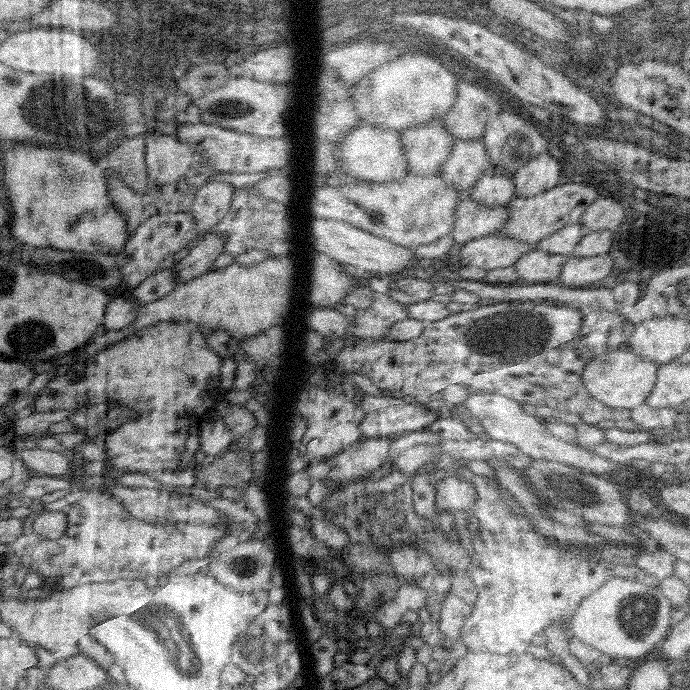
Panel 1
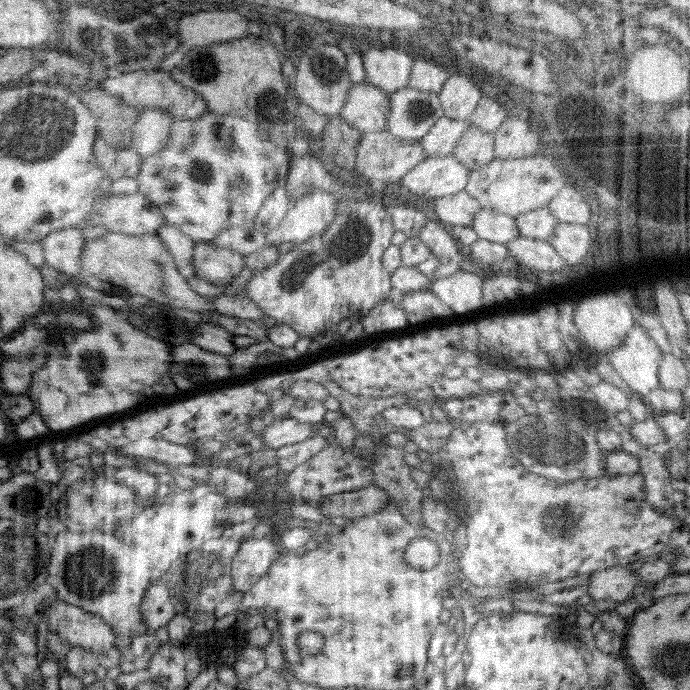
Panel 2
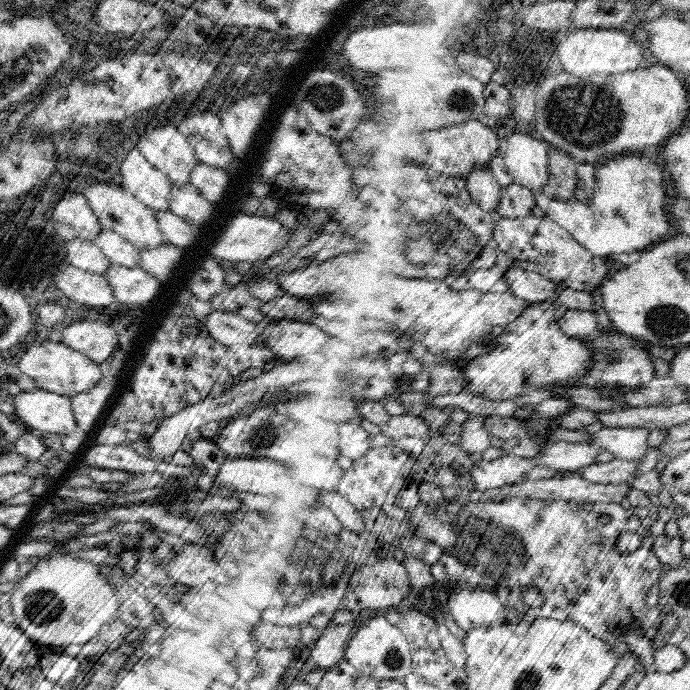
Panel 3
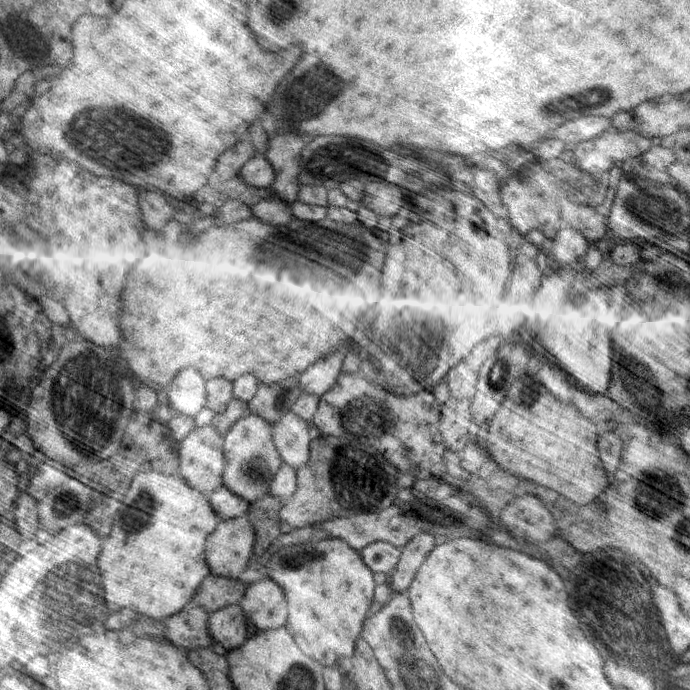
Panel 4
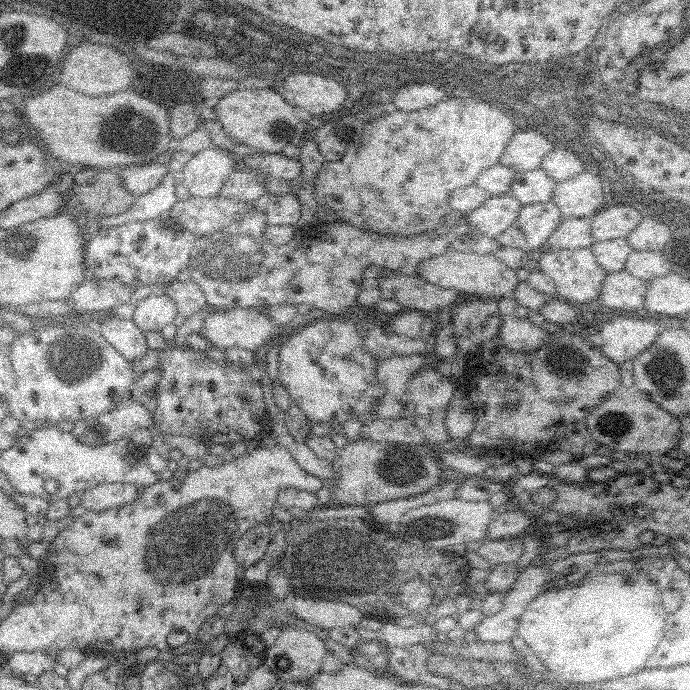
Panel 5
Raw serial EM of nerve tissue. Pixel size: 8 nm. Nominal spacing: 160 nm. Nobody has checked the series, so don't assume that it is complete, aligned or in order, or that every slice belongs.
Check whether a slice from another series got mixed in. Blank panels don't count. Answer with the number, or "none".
4

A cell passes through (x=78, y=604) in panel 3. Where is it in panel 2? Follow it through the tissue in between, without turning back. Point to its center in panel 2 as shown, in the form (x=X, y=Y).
(x=614, y=583)

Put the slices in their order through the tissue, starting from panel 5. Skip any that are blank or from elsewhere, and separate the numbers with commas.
5, 3, 1, 2

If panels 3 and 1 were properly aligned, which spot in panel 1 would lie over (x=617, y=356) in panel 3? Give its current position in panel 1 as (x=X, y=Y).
(x=82, y=372)

